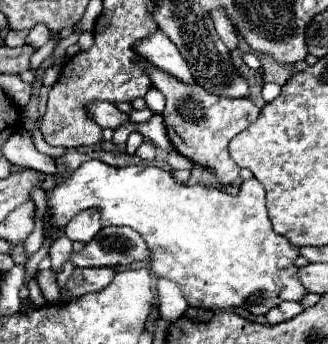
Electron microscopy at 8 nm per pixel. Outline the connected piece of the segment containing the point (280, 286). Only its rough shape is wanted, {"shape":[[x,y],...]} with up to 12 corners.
{"shape":[[80,164],[46,192],[64,228],[100,210],[190,306],[264,316],[308,294],[264,186]]}

